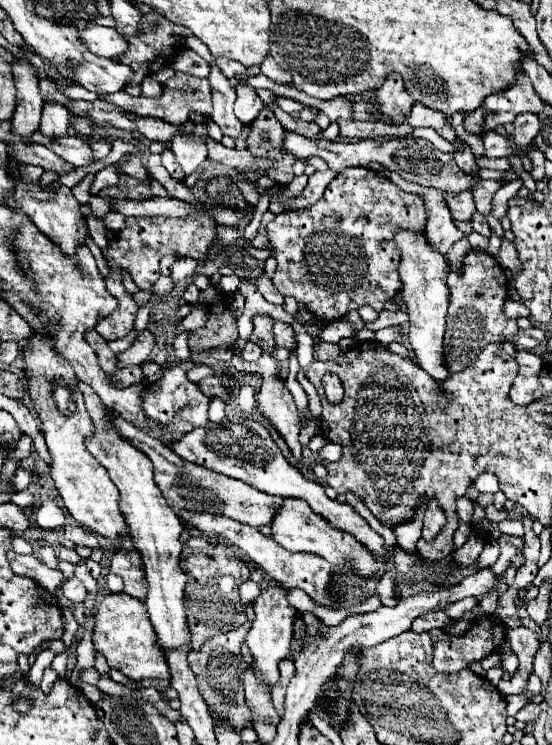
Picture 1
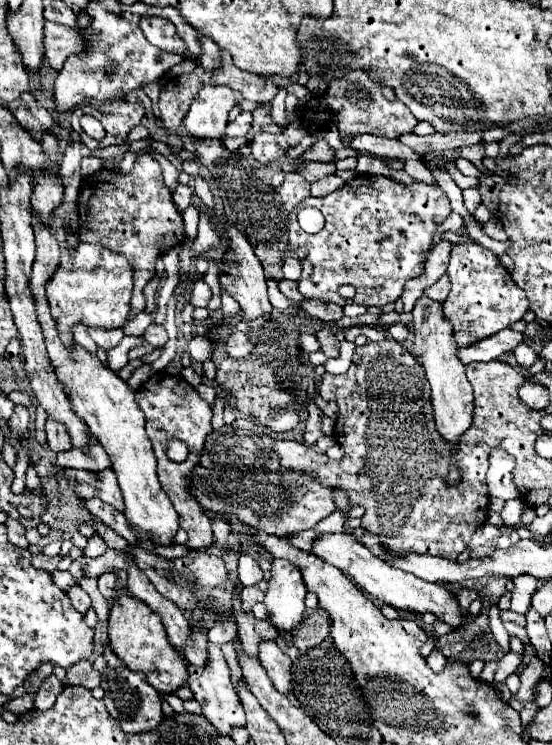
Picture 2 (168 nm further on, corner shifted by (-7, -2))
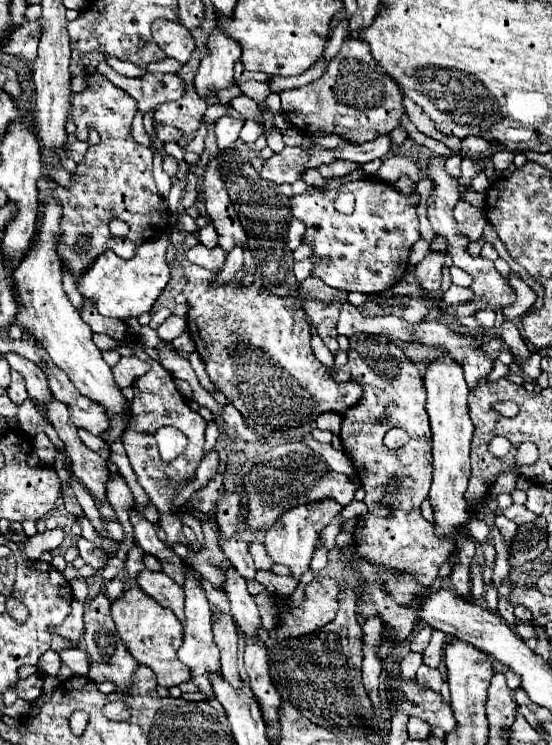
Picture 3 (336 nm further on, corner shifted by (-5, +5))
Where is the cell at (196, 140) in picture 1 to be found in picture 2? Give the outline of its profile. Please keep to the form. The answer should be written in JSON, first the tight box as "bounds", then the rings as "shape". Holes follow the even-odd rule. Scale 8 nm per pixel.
{"bounds":[184,86,234,138],"shape":[[[202,86],[194,96],[184,126],[194,138],[222,138],[228,114],[234,108],[234,90],[228,86]]]}

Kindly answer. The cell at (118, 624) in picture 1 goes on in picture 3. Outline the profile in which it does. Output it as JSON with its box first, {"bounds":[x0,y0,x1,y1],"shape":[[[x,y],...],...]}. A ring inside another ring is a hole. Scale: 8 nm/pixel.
{"bounds":[112,587,190,687],"shape":[[[132,587],[112,603],[112,619],[128,653],[138,663],[150,667],[162,687],[174,687],[190,681],[190,669],[186,669],[186,665],[182,665],[176,657],[182,645],[182,625],[178,623],[176,615],[170,613],[170,609],[158,605],[158,601],[154,601],[152,597],[146,597],[142,589]]]}

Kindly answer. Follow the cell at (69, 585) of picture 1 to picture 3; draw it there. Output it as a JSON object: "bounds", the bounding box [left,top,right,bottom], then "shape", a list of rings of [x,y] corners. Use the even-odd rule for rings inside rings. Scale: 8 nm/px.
{"bounds":[60,601,84,643],"shape":[[[72,601],[72,613],[64,619],[62,627],[60,627],[60,635],[72,639],[74,643],[80,641],[82,631],[84,631],[84,621],[82,621],[82,613],[84,613],[84,603],[82,601]]]}

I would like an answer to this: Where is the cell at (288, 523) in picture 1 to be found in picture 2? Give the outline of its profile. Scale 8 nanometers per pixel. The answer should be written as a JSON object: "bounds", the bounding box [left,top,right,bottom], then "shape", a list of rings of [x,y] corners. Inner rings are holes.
{"bounds":[314,534,464,630],"shape":[[[324,534],[324,536],[320,536],[318,540],[314,540],[314,554],[318,558],[322,558],[324,562],[342,570],[346,576],[350,576],[358,590],[370,594],[372,598],[382,600],[388,606],[394,606],[396,610],[406,610],[406,612],[412,612],[416,616],[430,612],[440,622],[448,624],[452,630],[458,630],[464,624],[464,612],[460,610],[458,602],[454,600],[454,594],[448,588],[444,588],[436,582],[422,580],[414,574],[408,574],[400,568],[390,566],[382,558],[374,556],[364,544],[360,544],[360,540],[356,540],[350,534]]]}

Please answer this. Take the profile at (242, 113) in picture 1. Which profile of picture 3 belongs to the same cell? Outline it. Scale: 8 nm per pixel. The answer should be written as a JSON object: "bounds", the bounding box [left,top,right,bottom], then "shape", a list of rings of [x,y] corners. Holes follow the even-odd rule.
{"bounds":[214,115,244,149],"shape":[[[230,115],[220,117],[218,121],[214,121],[214,133],[216,133],[216,141],[220,149],[228,149],[240,135],[240,129],[244,127],[242,119],[234,119]]]}

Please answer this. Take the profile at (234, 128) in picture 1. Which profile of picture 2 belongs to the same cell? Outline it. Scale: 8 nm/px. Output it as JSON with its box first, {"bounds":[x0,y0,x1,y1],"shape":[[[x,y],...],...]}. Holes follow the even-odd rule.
{"bounds":[198,34,220,70],"shape":[[[198,34],[198,40],[200,40],[200,56],[198,56],[198,62],[206,68],[206,70],[216,70],[220,66],[220,48],[218,44],[210,38],[210,36],[204,36],[204,34]]]}

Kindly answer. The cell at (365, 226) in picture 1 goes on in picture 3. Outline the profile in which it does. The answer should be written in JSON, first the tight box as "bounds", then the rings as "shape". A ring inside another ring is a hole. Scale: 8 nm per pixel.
{"bounds":[290,177,422,295],"shape":[[[366,177],[346,183],[346,191],[356,197],[352,215],[344,215],[334,209],[338,191],[316,191],[294,195],[290,201],[292,215],[304,221],[304,243],[312,245],[314,277],[320,277],[326,285],[344,291],[358,291],[364,295],[382,293],[392,289],[408,269],[408,257],[412,245],[422,239],[418,231],[418,201],[420,193],[400,193],[394,185]],[[320,257],[330,257],[332,265],[322,265]]]}

